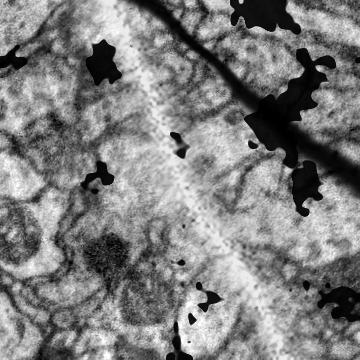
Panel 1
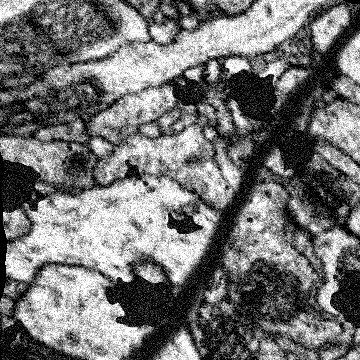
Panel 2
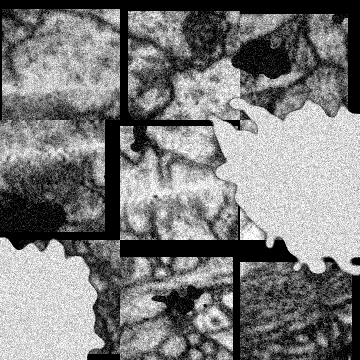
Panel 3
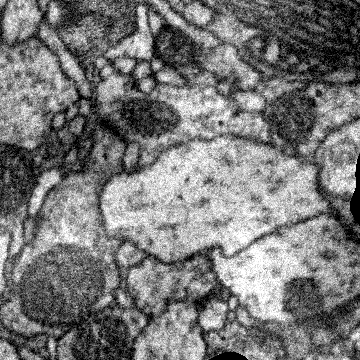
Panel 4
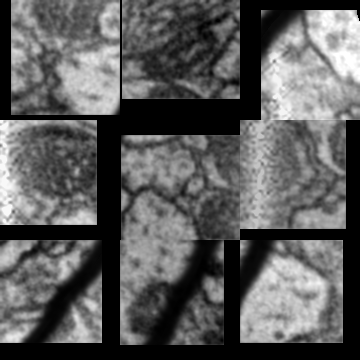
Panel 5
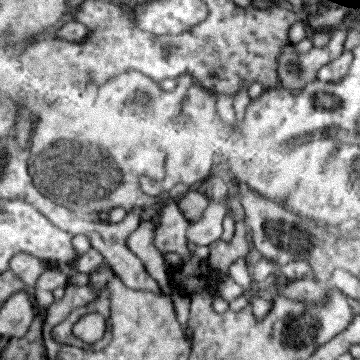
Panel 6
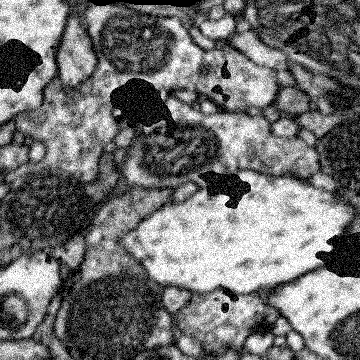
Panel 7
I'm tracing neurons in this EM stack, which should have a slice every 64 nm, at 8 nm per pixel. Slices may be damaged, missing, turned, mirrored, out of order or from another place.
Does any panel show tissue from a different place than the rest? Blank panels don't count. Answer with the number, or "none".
6

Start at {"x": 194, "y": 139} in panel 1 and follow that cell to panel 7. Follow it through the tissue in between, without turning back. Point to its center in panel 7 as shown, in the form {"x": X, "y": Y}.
{"x": 253, "y": 232}

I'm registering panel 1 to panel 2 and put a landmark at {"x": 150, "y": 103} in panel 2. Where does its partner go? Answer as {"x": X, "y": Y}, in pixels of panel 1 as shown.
{"x": 241, "y": 41}

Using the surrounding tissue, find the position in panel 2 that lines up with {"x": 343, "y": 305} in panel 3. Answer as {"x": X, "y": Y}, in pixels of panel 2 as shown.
{"x": 103, "y": 61}

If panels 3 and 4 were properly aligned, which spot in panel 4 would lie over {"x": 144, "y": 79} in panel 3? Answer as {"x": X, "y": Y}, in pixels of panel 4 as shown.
{"x": 350, "y": 161}

